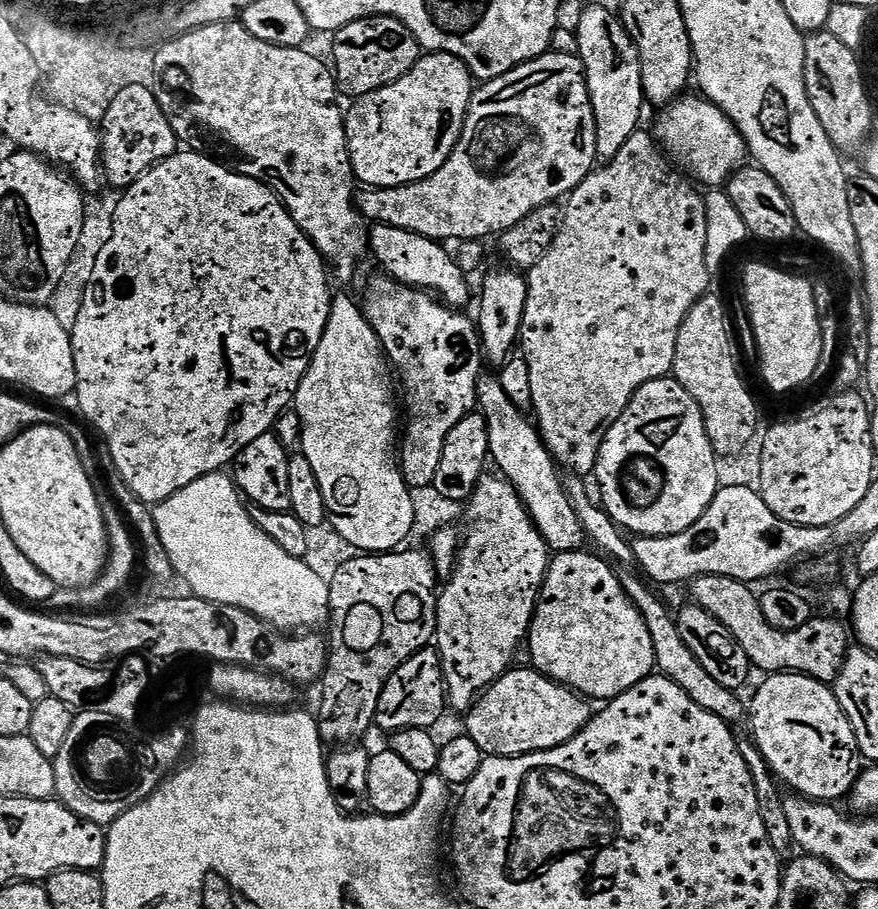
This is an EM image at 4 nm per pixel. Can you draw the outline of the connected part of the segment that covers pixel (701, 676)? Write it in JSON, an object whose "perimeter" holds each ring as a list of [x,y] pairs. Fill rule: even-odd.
{"perimeter":[[[625,575],[623,577],[624,592],[634,602],[636,609],[642,613],[650,630],[651,641],[654,642],[654,650],[656,651],[656,668],[659,675],[669,676],[674,683],[682,686],[682,690],[686,690],[686,694],[690,694],[690,698],[694,702],[698,702],[698,706],[710,710],[715,716],[726,721],[728,725],[736,726],[736,723],[743,716],[745,719],[745,701],[743,704],[736,697],[739,695],[733,689],[722,686],[722,682],[717,682],[715,678],[710,678],[710,674],[706,674],[702,662],[698,662],[698,658],[694,658],[694,654],[690,654],[686,642],[682,642],[682,634],[678,634],[676,616],[673,613],[668,613],[667,606],[651,592],[653,589],[639,575],[637,576],[627,577]]]}

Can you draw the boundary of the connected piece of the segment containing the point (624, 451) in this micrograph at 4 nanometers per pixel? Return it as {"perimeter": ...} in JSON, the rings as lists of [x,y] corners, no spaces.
{"perimeter":[[[675,378],[646,382],[646,386],[642,386],[633,394],[631,400],[628,401],[626,410],[618,418],[618,422],[614,422],[614,426],[610,426],[610,430],[602,442],[594,473],[594,479],[600,483],[598,500],[604,511],[610,514],[612,521],[619,524],[625,533],[635,534],[636,536],[673,536],[674,534],[682,534],[682,530],[690,530],[690,526],[694,526],[694,522],[698,522],[698,518],[702,518],[702,514],[706,514],[710,502],[716,497],[718,489],[722,487],[722,479],[720,480],[720,472],[716,469],[716,463],[718,463],[718,457],[716,451],[712,448],[710,438],[706,434],[704,415],[698,406],[698,402],[694,402],[692,395]]]}

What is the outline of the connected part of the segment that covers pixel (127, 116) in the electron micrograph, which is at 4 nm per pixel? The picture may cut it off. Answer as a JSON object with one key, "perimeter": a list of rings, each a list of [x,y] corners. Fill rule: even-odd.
{"perimeter":[[[126,86],[110,110],[106,110],[100,134],[102,176],[119,190],[126,190],[156,164],[170,158],[178,150],[178,141],[170,122],[164,117],[157,93],[146,86]]]}

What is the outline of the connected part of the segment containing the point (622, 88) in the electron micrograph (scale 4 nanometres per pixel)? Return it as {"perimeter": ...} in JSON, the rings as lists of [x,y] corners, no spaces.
{"perimeter":[[[596,4],[588,8],[580,16],[576,24],[576,48],[580,61],[584,64],[584,73],[588,83],[590,102],[594,110],[594,122],[596,123],[596,155],[601,161],[607,162],[626,146],[629,138],[641,127],[640,115],[646,109],[644,98],[644,86],[642,84],[642,66],[640,55],[630,38],[630,34],[624,28],[624,22],[615,11]]]}

